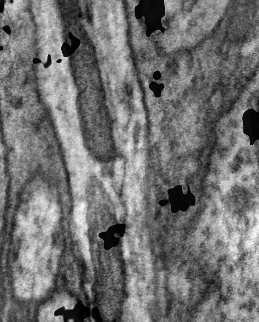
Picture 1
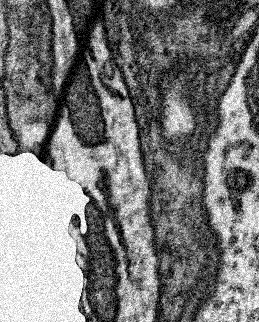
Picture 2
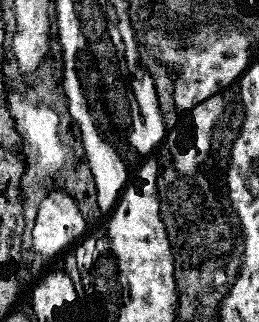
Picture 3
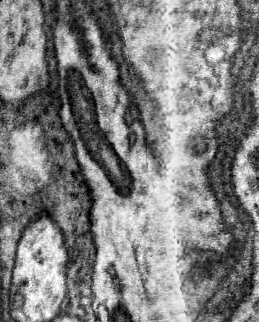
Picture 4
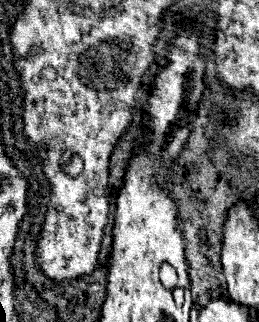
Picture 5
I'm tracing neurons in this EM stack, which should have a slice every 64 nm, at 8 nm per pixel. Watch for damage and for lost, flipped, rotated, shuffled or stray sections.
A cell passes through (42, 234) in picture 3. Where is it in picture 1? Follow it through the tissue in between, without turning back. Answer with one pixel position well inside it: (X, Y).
(36, 229)

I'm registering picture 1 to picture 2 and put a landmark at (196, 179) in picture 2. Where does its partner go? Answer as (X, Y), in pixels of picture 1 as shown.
(205, 195)

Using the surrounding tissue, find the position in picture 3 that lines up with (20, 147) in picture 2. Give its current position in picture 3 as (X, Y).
(27, 141)

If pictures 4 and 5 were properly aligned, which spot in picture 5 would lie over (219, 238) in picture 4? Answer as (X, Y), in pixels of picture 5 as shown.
(58, 261)

